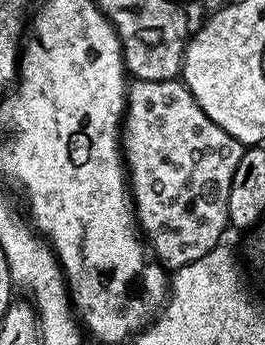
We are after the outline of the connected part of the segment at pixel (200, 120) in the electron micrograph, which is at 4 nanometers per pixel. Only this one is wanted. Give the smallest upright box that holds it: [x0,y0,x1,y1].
[121,80,243,271]

